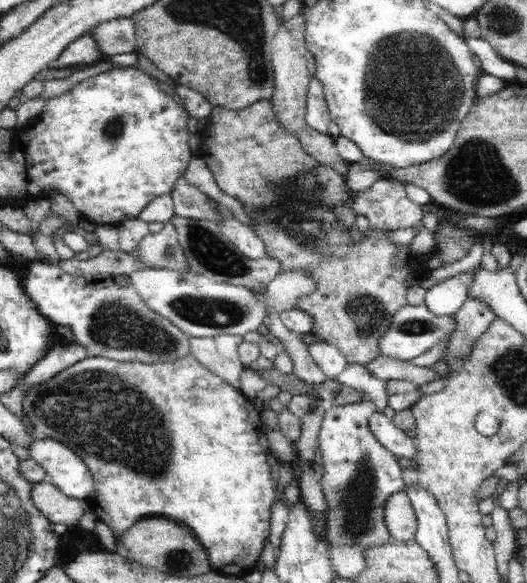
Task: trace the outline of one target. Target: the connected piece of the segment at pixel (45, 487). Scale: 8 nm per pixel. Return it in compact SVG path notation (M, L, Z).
M49 480L32 485L32 499L52 524L78 526L83 515L91 511L86 499L72 499L64 495Z

